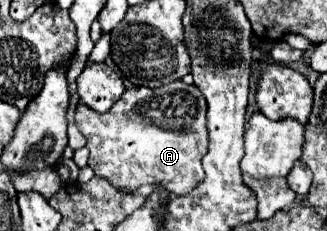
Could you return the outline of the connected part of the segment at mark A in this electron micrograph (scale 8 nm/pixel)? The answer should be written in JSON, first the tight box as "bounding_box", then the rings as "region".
{"bounding_box":[75,80,207,196],"region":[[[183,80],[171,82],[161,88],[147,88],[147,86],[137,86],[131,90],[125,90],[121,100],[111,106],[109,112],[99,114],[87,104],[79,102],[75,110],[75,124],[79,132],[87,138],[87,150],[91,152],[89,156],[89,166],[95,172],[95,176],[109,180],[115,188],[127,188],[135,190],[141,184],[165,184],[165,188],[175,194],[183,196],[191,192],[199,180],[203,180],[203,168],[201,168],[201,158],[207,152],[207,100],[201,94],[201,90],[195,84],[185,84]]]}

